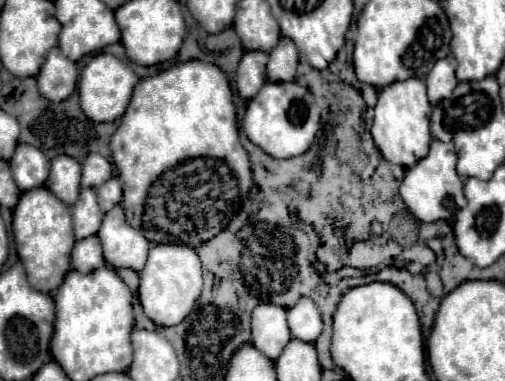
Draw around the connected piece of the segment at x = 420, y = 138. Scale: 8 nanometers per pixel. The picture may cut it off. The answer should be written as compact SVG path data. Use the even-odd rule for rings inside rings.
M409 78L381 88L375 106L371 136L375 140L375 146L383 154L383 158L391 164L399 164L405 168L411 168L421 158L425 158L431 144L429 116L431 116L431 106L427 100L425 78Z

